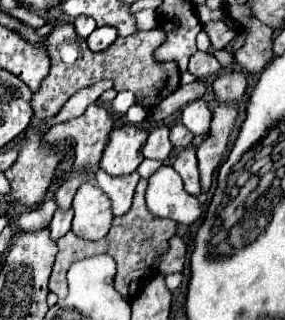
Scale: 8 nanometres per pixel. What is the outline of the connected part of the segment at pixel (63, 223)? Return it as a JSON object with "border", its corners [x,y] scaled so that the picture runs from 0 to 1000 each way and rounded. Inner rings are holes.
{"border":[[[200,656],[200,663],[193,663],[193,681],[186,681],[179,706],[172,706],[179,744],[186,744],[186,750],[207,750],[207,744],[221,744],[235,725],[249,725],[249,694],[256,694],[256,656],[235,656],[235,663]]]}

